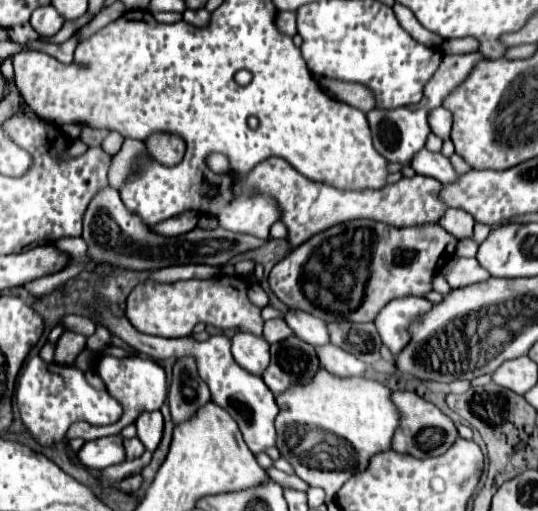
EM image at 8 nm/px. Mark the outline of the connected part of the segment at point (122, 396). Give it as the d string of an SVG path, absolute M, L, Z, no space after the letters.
M101 356L97 362L97 374L103 378L107 392L117 398L117 402L123 406L121 418L113 426L89 426L87 422L75 422L67 430L67 440L73 438L83 438L85 442L97 440L103 436L119 434L127 424L133 424L141 412L153 412L159 410L161 404L165 402L167 396L167 376L165 370L153 362L151 358L141 358L141 356L127 356L127 358L113 358L113 356Z

